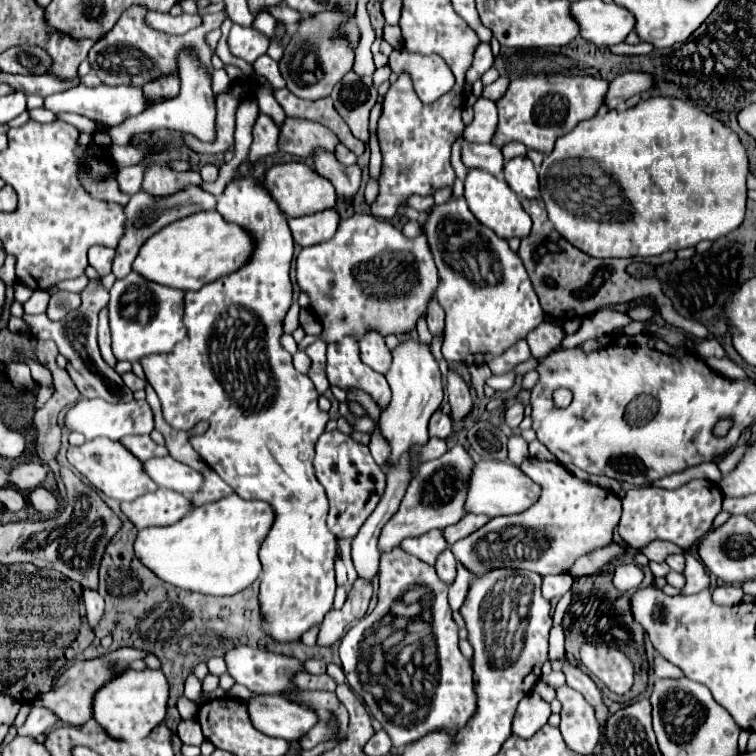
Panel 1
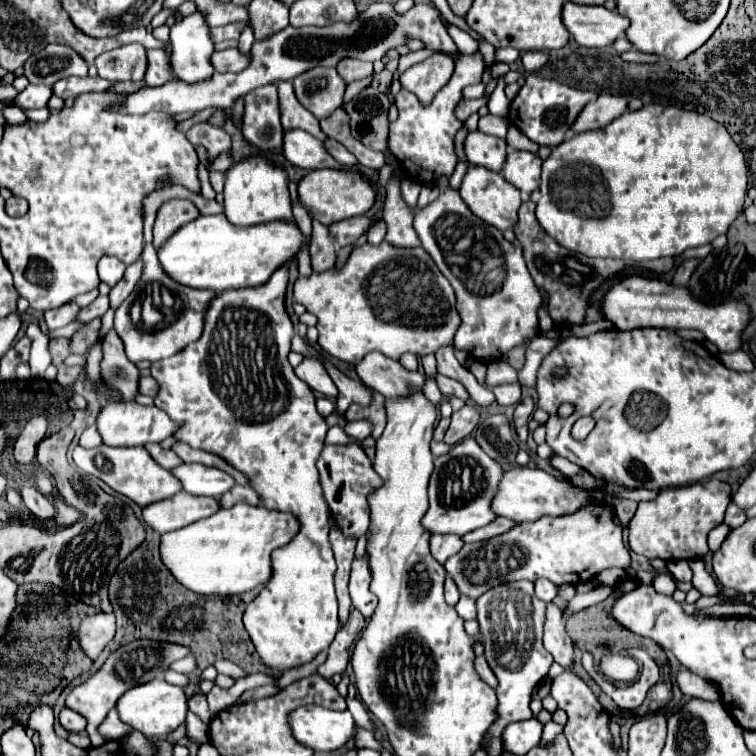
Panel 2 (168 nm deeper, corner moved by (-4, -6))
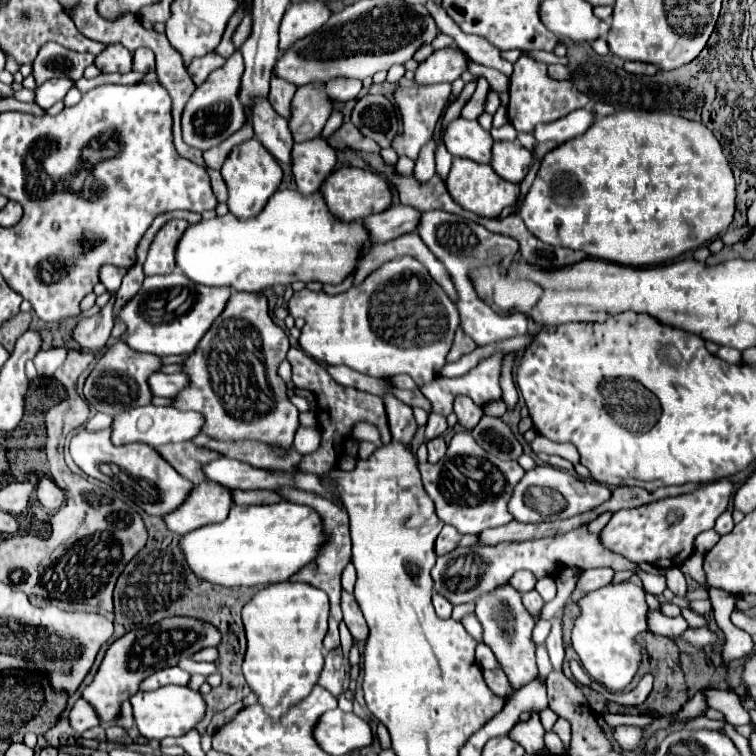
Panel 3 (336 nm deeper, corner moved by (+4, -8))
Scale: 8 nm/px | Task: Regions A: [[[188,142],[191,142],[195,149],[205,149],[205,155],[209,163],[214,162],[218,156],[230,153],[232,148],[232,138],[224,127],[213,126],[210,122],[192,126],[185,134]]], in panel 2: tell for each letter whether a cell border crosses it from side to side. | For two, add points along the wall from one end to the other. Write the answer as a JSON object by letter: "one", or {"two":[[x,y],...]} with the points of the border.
{"A":"one"}

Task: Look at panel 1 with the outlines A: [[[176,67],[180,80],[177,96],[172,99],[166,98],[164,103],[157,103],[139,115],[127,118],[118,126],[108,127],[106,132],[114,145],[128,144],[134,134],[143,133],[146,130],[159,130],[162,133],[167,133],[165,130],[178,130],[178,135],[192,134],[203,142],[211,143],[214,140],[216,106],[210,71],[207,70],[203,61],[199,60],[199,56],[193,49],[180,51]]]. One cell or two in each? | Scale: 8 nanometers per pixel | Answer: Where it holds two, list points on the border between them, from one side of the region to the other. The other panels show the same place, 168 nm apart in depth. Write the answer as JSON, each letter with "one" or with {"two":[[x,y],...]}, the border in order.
{"A":"one"}

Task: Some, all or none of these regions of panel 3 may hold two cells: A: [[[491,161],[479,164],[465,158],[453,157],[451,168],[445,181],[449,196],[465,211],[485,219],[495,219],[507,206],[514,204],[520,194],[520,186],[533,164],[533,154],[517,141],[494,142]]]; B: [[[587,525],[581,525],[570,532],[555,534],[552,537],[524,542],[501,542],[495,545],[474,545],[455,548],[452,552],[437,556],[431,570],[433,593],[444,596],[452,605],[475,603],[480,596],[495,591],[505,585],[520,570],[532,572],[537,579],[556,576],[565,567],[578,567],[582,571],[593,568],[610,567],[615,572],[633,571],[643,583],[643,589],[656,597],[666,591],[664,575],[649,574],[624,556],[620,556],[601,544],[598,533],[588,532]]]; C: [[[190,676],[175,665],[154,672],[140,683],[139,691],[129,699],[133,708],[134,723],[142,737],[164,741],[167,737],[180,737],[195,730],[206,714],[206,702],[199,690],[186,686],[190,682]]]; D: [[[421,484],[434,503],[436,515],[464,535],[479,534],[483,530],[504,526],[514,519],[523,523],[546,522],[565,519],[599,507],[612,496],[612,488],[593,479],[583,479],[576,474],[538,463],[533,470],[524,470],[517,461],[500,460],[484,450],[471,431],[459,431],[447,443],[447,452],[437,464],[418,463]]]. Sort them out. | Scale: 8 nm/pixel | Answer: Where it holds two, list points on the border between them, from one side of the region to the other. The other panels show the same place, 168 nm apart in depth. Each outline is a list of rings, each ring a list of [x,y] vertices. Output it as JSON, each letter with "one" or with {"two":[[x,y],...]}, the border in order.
{"A":{"two":[[490,163],[489,165],[501,177],[518,184]]},"B":"one","C":{"two":[[185,686],[167,684],[153,690],[139,691]]},"D":{"two":[[526,470],[513,487],[513,491],[507,501],[507,508],[514,518]]}}

